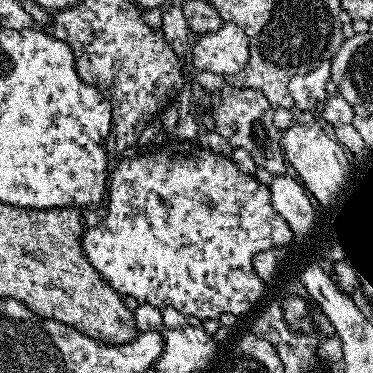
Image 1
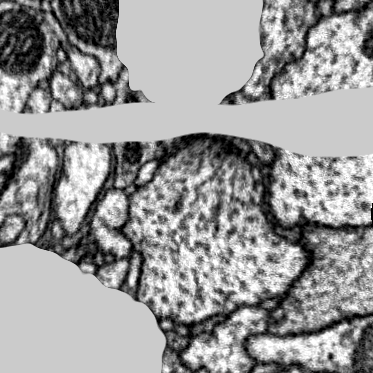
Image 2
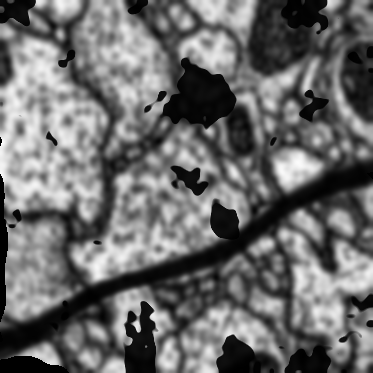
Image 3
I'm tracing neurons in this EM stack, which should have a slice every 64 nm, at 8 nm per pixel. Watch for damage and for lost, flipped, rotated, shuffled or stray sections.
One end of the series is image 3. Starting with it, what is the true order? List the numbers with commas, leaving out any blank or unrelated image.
3, 2, 1

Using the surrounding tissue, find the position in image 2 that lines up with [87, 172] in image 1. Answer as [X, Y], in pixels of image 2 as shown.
[291, 191]

